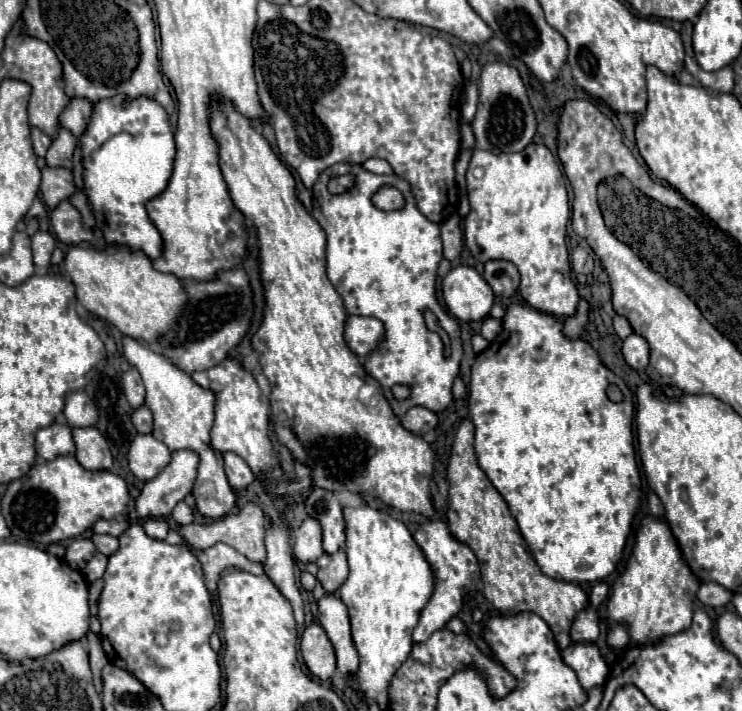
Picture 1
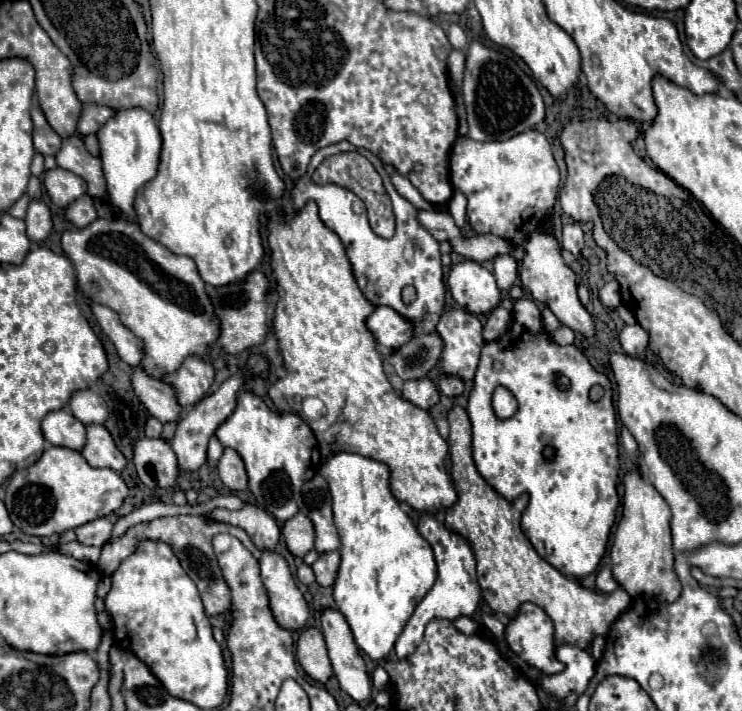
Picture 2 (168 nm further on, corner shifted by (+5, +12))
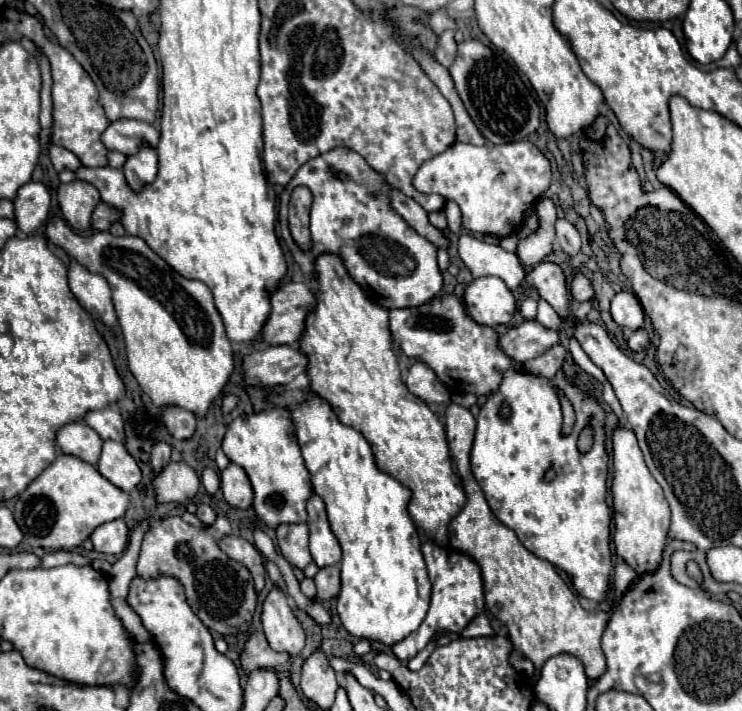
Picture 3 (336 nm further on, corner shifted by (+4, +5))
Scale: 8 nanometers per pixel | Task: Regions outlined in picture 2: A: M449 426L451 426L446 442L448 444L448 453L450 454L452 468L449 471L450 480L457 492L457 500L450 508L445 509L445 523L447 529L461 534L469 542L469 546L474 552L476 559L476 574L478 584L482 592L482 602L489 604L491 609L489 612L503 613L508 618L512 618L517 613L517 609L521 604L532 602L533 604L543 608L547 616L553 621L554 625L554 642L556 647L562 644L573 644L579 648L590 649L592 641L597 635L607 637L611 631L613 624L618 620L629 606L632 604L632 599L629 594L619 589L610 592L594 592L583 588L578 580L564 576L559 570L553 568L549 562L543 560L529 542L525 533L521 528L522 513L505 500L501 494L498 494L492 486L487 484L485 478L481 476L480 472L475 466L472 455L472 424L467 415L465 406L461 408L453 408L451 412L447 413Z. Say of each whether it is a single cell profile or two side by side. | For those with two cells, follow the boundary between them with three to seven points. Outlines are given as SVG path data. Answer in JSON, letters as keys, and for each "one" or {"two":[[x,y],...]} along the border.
{"A":"one"}

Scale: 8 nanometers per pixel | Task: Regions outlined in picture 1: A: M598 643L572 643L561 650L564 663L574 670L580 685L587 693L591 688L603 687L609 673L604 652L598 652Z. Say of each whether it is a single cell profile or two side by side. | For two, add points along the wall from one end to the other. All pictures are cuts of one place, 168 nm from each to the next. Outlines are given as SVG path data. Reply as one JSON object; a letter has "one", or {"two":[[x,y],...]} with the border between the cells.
{"A":"one"}

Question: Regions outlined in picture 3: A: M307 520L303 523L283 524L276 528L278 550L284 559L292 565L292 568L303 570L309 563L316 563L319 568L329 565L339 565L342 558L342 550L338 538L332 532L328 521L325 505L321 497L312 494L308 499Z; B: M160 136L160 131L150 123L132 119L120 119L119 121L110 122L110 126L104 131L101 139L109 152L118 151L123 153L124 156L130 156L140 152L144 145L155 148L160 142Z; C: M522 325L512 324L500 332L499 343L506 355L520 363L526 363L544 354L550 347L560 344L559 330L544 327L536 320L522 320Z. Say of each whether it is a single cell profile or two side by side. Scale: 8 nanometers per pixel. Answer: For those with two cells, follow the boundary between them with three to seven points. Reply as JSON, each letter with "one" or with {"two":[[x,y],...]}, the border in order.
{"A":{"two":[[304,522],[308,528],[308,548],[313,562]]},"B":"one","C":"one"}

